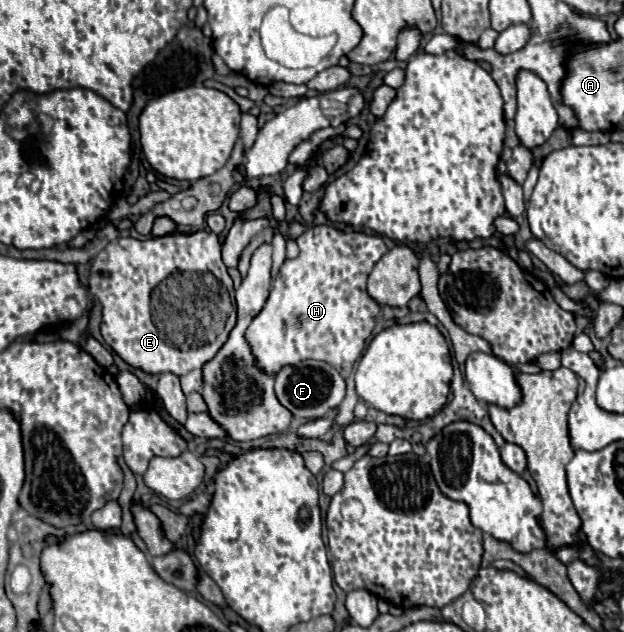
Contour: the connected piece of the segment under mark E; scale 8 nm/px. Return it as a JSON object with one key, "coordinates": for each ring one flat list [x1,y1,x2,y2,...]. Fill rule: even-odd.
{"coordinates":[[210,231,148,237,144,241,118,237,110,241,92,261,88,289,102,305,100,333,104,341,124,359,124,363,142,369,148,375,160,375,166,371,186,375,192,369,200,369,218,353,236,321,232,279,220,259,218,235],[100,271,106,271,108,277,102,277]]}

